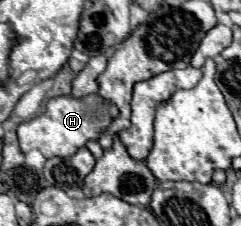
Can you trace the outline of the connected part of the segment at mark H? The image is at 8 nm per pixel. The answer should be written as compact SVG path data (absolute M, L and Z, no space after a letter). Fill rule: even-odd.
M90 94L82 100L74 100L70 96L58 96L52 98L46 106L46 112L42 116L36 116L28 122L22 122L18 126L18 142L20 150L28 154L30 150L40 150L46 158L54 156L72 156L78 152L88 140L96 140L102 130L110 126L110 122L116 118L118 110L108 100L100 98L98 94Z

